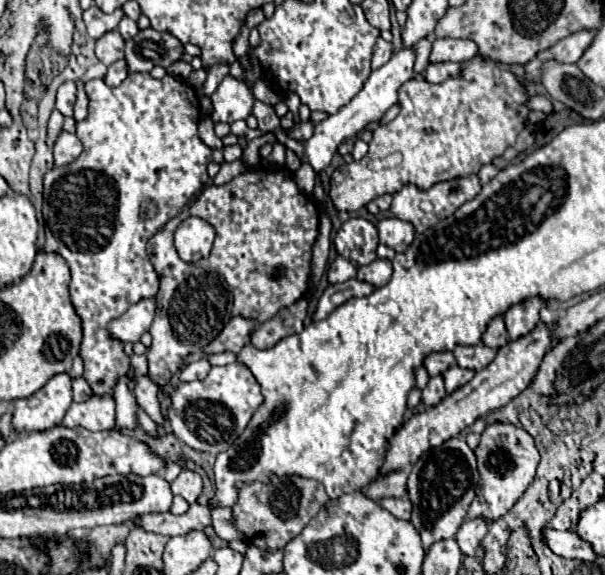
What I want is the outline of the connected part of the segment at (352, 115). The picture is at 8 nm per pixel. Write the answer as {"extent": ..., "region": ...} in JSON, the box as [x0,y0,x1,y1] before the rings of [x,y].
{"extent":[273,48,415,174],"region":[[[403,48],[403,50],[395,52],[385,66],[381,66],[379,70],[371,72],[371,76],[365,82],[363,90],[349,104],[341,106],[337,114],[333,114],[333,116],[325,118],[323,122],[315,124],[315,132],[313,132],[313,136],[309,140],[301,142],[301,140],[289,138],[285,135],[281,127],[274,130],[273,133],[277,136],[279,142],[283,143],[288,149],[293,150],[299,156],[301,162],[311,164],[313,170],[319,174],[323,168],[329,166],[329,162],[331,162],[331,158],[333,158],[333,154],[335,154],[335,150],[337,150],[337,146],[341,142],[345,142],[345,140],[357,136],[359,132],[363,132],[363,128],[367,124],[381,120],[381,116],[397,102],[397,90],[399,90],[399,86],[403,82],[407,82],[409,78],[413,78],[413,62],[415,62],[413,48],[409,48],[409,50]]]}

